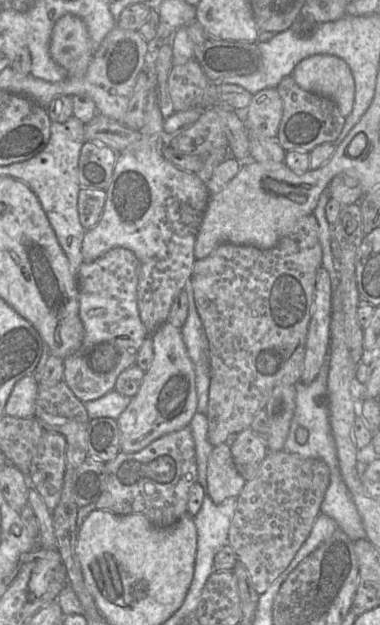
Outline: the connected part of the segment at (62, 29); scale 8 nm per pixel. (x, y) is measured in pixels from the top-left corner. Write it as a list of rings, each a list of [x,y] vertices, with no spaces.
[[[77,16],[60,17],[51,32],[49,53],[66,69],[68,77],[82,77],[92,58],[92,42],[85,23]]]

